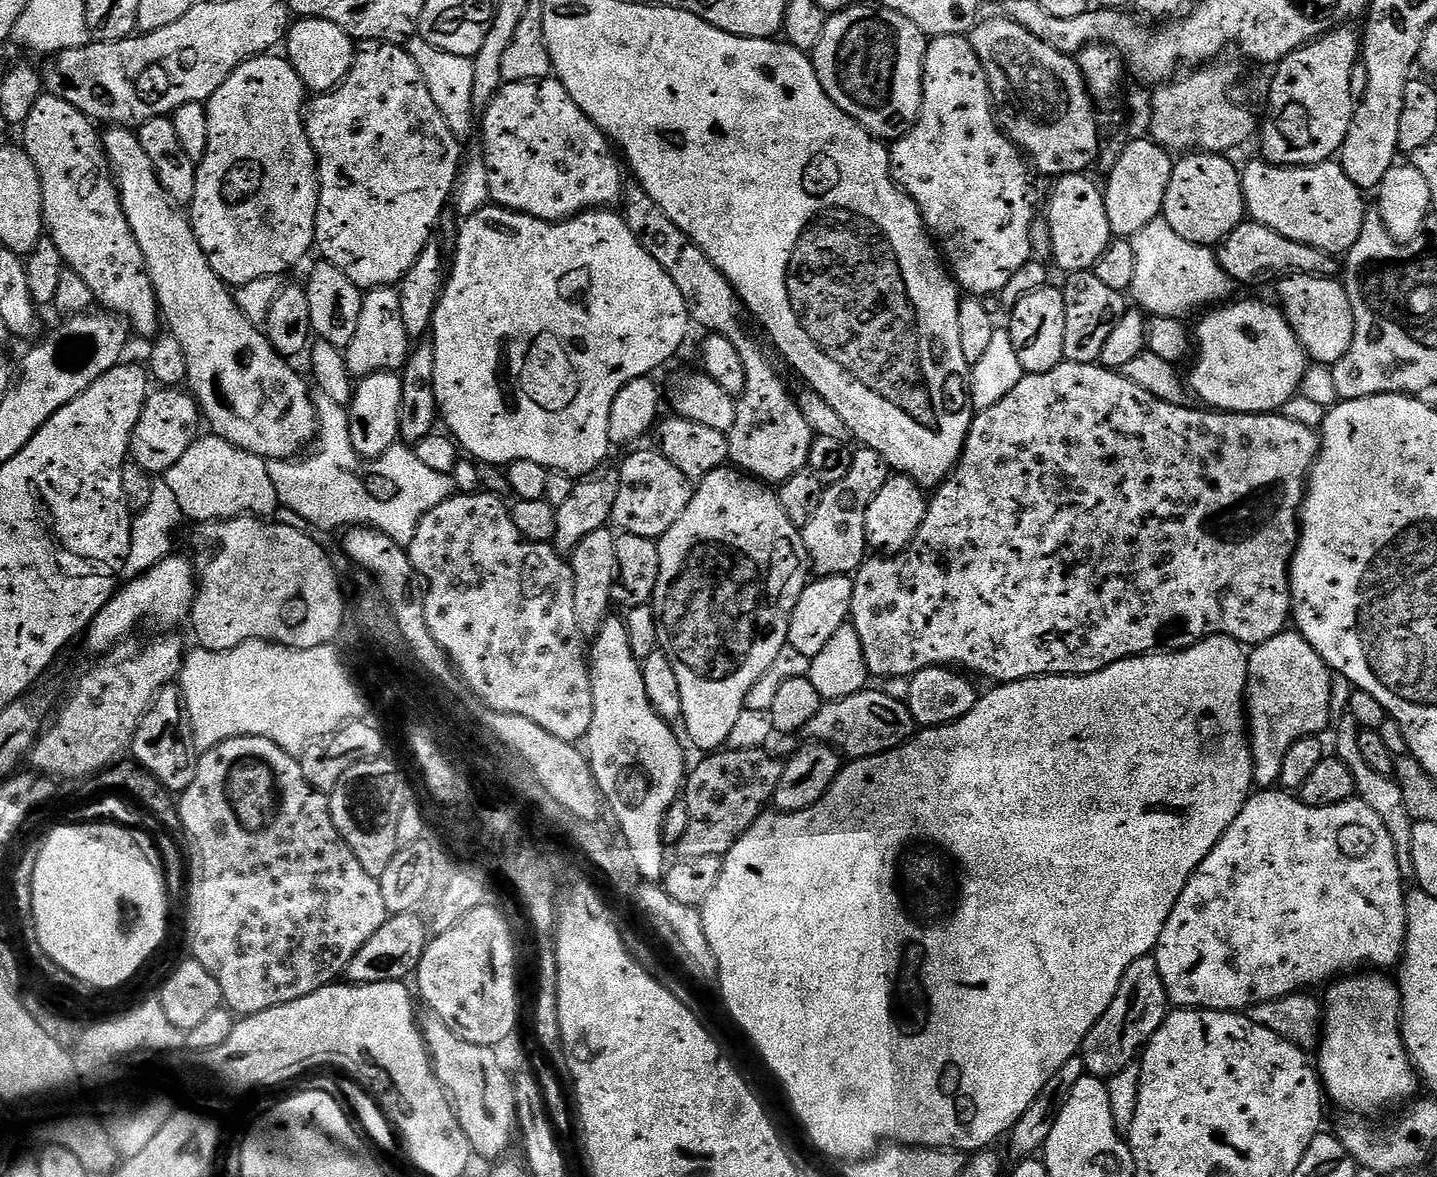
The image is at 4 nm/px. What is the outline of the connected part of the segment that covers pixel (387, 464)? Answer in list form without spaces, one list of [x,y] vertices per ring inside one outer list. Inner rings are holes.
[[[320,396],[316,400],[316,422],[318,425],[318,439],[314,444],[316,452],[309,451],[299,458],[290,460],[267,461],[270,480],[274,482],[281,505],[284,508],[288,507],[298,519],[305,520],[316,528],[343,529],[345,526],[377,528],[382,534],[394,538],[394,542],[407,546],[411,544],[418,530],[418,522],[422,522],[422,518],[426,518],[426,514],[430,514],[434,506],[442,506],[442,502],[446,502],[446,498],[450,498],[456,492],[456,484],[452,481],[451,475],[438,474],[438,470],[430,470],[430,466],[425,466],[416,451],[407,443],[397,442],[377,460],[365,460],[358,455],[350,442],[345,405],[330,402],[330,398]]]

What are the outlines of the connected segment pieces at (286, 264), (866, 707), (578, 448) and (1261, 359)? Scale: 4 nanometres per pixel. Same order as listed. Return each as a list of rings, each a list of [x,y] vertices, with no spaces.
[[[265,54],[251,56],[244,60],[218,90],[214,90],[212,97],[206,102],[208,121],[210,122],[210,138],[206,142],[206,154],[196,166],[196,185],[194,186],[194,198],[190,205],[190,219],[192,229],[198,238],[198,246],[202,246],[202,254],[215,268],[218,278],[222,278],[229,286],[239,286],[246,282],[254,282],[254,278],[266,278],[267,276],[283,277],[308,251],[313,251],[316,242],[316,211],[320,201],[320,174],[316,163],[316,151],[308,137],[306,123],[306,89],[302,78],[298,78],[298,70],[283,55]]]
[[[865,690],[850,694],[850,698],[821,703],[818,714],[806,722],[803,735],[808,736],[807,739],[812,742],[831,744],[849,761],[865,760],[889,752],[911,740],[918,725],[910,714],[907,703],[888,692],[872,691]]]
[[[489,206],[478,210],[478,214],[467,217],[459,225],[458,231],[454,237],[456,243],[456,257],[451,257],[450,271],[446,276],[446,283],[443,292],[440,293],[440,304],[436,307],[436,312],[432,315],[432,327],[430,329],[430,343],[434,350],[434,394],[436,395],[436,406],[438,409],[439,419],[442,421],[443,427],[447,429],[453,440],[461,449],[464,448],[469,457],[475,461],[482,463],[495,464],[504,466],[513,458],[517,460],[529,460],[530,462],[538,462],[538,466],[547,468],[549,472],[561,472],[573,478],[588,478],[596,472],[604,464],[604,459],[610,451],[610,406],[614,406],[614,398],[618,398],[618,394],[630,382],[634,382],[634,378],[642,378],[643,376],[652,376],[656,374],[663,364],[668,364],[680,352],[680,347],[684,344],[684,339],[688,336],[688,328],[690,329],[690,321],[688,311],[686,310],[686,302],[682,302],[682,293],[679,292],[678,286],[674,286],[674,281],[670,279],[670,274],[666,274],[666,270],[662,270],[662,266],[658,266],[658,262],[654,262],[654,258],[650,258],[650,254],[646,254],[646,250],[642,250],[642,242],[638,242],[638,238],[634,238],[634,234],[630,234],[630,226],[624,221],[623,215],[616,210],[589,210],[586,212],[577,212],[576,215],[568,217],[566,220],[539,220],[533,216],[527,216],[521,212],[513,212],[511,208],[501,208],[499,206]]]
[[[1233,299],[1231,302],[1221,303],[1211,310],[1205,311],[1203,315],[1199,317],[1201,320],[1197,322],[1196,328],[1194,324],[1194,361],[1196,360],[1196,365],[1192,368],[1192,384],[1190,380],[1191,395],[1193,392],[1193,394],[1201,400],[1201,402],[1199,401],[1201,405],[1221,412],[1275,413],[1277,410],[1283,409],[1280,407],[1282,407],[1292,395],[1295,397],[1297,393],[1299,393],[1304,371],[1310,367],[1309,357],[1306,355],[1302,345],[1298,342],[1294,330],[1288,325],[1288,319],[1285,318],[1283,311],[1281,311],[1275,303],[1272,303],[1272,305],[1267,304],[1264,300],[1235,300],[1236,299]]]

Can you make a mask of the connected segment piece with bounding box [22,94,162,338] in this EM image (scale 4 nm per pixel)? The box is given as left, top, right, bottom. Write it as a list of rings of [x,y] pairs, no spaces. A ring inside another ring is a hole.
[[[40,96],[30,110],[30,118],[22,125],[24,140],[22,147],[30,154],[30,162],[38,170],[42,182],[42,202],[44,203],[44,227],[46,234],[58,246],[65,265],[74,274],[79,274],[86,281],[86,286],[94,294],[96,304],[101,309],[123,318],[130,325],[131,331],[140,336],[155,337],[162,328],[160,304],[142,258],[142,246],[128,225],[126,214],[122,210],[120,192],[116,188],[116,179],[108,167],[108,156],[104,153],[104,142],[101,133],[96,133],[97,125],[88,119],[82,110],[62,102],[62,98]]]

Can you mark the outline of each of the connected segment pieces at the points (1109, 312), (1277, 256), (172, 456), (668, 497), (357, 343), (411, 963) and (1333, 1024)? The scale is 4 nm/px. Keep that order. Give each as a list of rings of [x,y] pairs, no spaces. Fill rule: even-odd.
[[[1095,271],[1074,272],[1065,280],[1068,281],[1062,284],[1066,302],[1066,339],[1062,341],[1064,359],[1069,364],[1095,364],[1102,354],[1102,346],[1106,346],[1106,338],[1110,338],[1126,310],[1125,293],[1107,288]]]
[[[1251,218],[1245,219],[1243,224],[1230,230],[1230,234],[1226,234],[1220,243],[1215,245],[1214,251],[1222,270],[1226,270],[1226,274],[1237,285],[1268,284],[1272,279],[1275,281],[1294,272],[1329,278],[1335,277],[1338,272],[1337,261],[1335,264],[1332,261],[1335,259],[1329,253],[1314,246],[1306,246],[1302,242],[1294,242],[1278,234],[1278,230],[1270,230],[1270,226],[1262,226]]]
[[[161,387],[149,395],[128,443],[131,463],[153,474],[165,474],[201,435],[202,413],[196,397],[175,387]]]
[[[658,450],[651,451],[636,452],[625,458],[618,475],[612,520],[621,533],[629,532],[656,540],[664,536],[678,518],[682,518],[682,510],[690,506],[694,484],[684,477],[674,462],[667,460]]]
[[[396,286],[369,288],[364,292],[362,315],[350,346],[343,349],[348,374],[363,378],[379,372],[399,373],[410,355],[410,338],[402,322],[402,298]]]
[[[419,911],[389,915],[388,921],[371,936],[370,942],[363,944],[354,958],[350,958],[343,975],[353,984],[373,984],[383,980],[407,981],[422,962],[430,939],[429,925],[425,917],[423,920],[420,915]]]
[[[1349,974],[1327,985],[1328,993],[1322,996],[1324,1026],[1322,1039],[1318,1045],[1320,1060],[1318,1071],[1327,1099],[1345,1113],[1359,1114],[1365,1118],[1375,1117],[1375,1112],[1388,1108],[1391,1104],[1403,1105],[1417,1095],[1418,1077],[1412,1067],[1412,1060],[1404,1048],[1404,1038],[1400,1034],[1400,1013],[1402,997],[1397,981],[1387,980],[1384,974]]]

